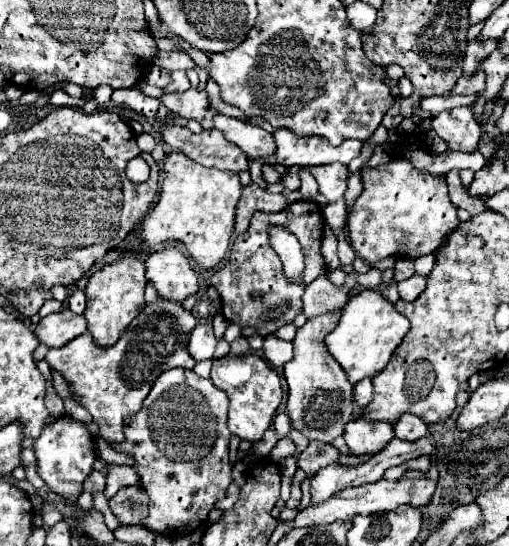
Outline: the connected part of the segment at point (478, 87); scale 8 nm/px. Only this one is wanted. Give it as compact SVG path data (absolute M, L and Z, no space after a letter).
M481 66L475 70L473 76L461 76L453 88L457 94L477 94L485 90L485 72L481 70Z

